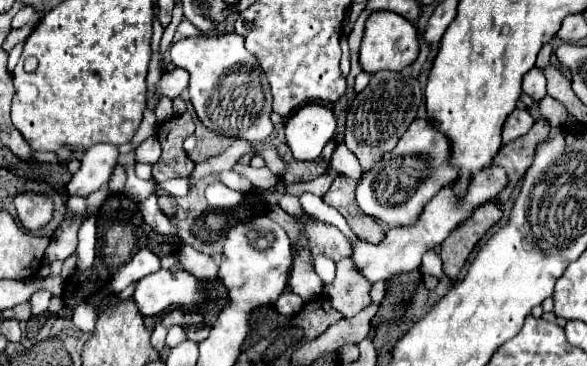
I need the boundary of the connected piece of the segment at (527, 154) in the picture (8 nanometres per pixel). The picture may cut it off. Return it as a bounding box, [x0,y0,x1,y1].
[495,119,549,203]

